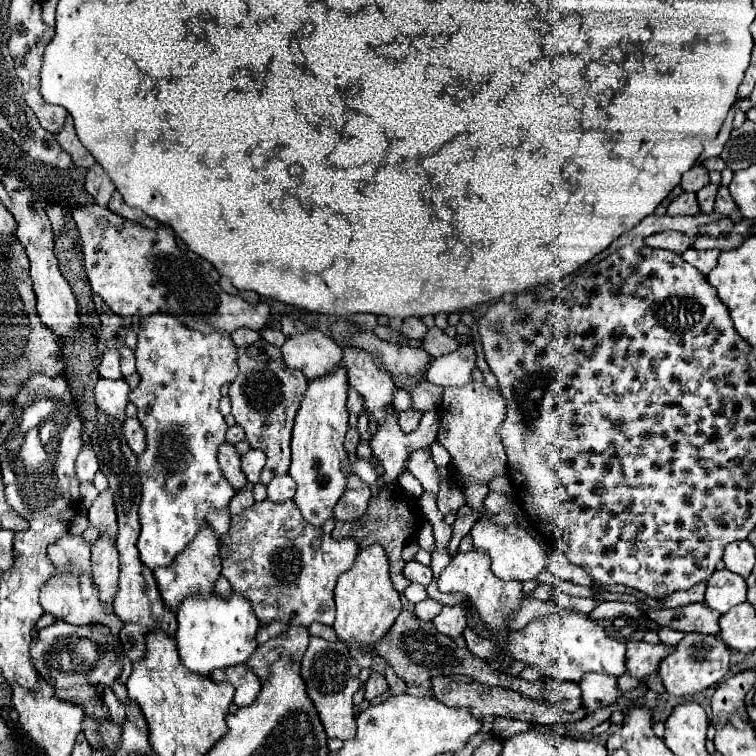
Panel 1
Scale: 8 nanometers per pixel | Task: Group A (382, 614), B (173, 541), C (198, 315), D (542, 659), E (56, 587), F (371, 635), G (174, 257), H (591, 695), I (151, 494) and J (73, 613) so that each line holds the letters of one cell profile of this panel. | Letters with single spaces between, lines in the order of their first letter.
A F
B I
C G
D
E J
H

